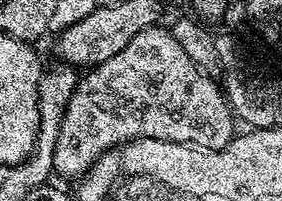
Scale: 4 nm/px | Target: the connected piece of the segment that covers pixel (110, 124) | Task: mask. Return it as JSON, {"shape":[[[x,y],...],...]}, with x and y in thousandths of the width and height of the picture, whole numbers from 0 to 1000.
{"shape":[[[585,124],[511,139],[511,159],[479,179],[429,259],[411,259],[397,299],[369,299],[369,318],[316,333],[280,383],[277,428],[220,552],[191,756],[191,866],[220,886],[287,891],[355,771],[479,687],[656,706],[667,726],[702,726],[716,746],[794,736],[837,677],[837,592],[816,512],[801,502],[791,433],[777,413],[770,428],[759,403],[748,373],[688,313],[681,279],[656,269],[638,219],[624,219]]]}

